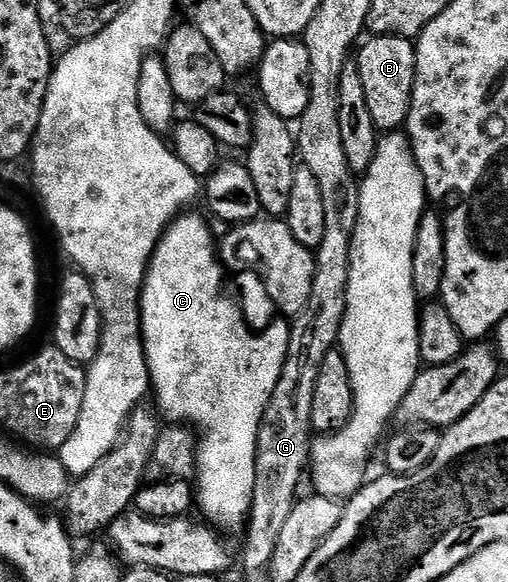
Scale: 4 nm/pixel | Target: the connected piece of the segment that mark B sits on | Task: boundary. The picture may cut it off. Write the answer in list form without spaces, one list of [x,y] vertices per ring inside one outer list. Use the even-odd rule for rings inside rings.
[[[376,36],[370,37],[371,41],[358,49],[359,73],[361,83],[365,85],[365,102],[369,102],[369,114],[373,114],[373,122],[380,133],[386,134],[402,129],[407,123],[407,115],[411,109],[411,95],[415,81],[415,46],[406,36]]]

